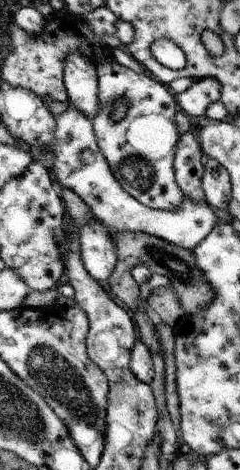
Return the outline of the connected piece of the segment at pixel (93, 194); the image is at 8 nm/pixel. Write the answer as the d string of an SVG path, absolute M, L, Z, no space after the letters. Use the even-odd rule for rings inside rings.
M68 103L67 109L56 119L55 141L53 141L55 163L53 175L62 188L73 191L86 204L93 223L79 228L81 252L84 267L93 279L108 279L117 263L117 249L113 245L113 235L119 231L146 233L187 251L194 250L209 231L220 221L205 200L195 202L188 196L183 197L179 208L155 210L138 203L128 195L113 176L107 159L100 151L92 121L79 108ZM83 151L91 151L92 158L85 163L81 159Z

